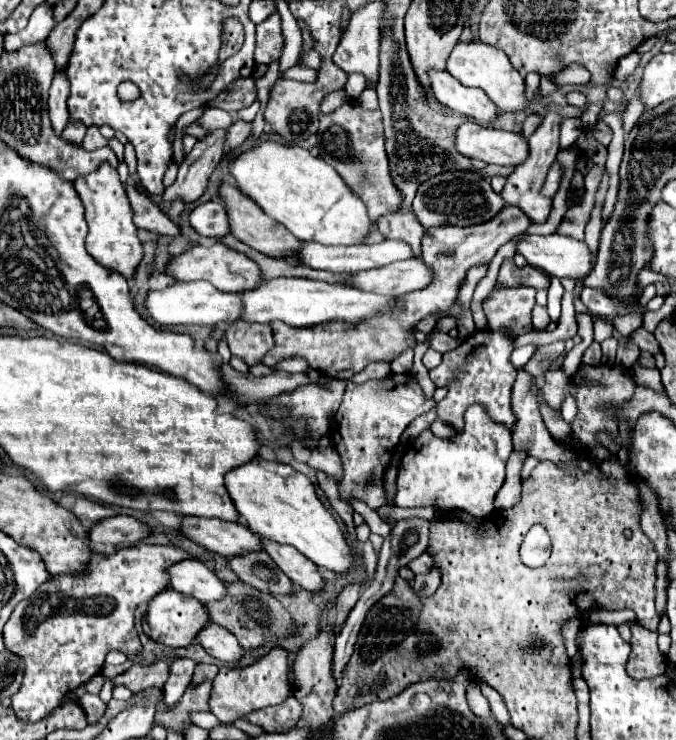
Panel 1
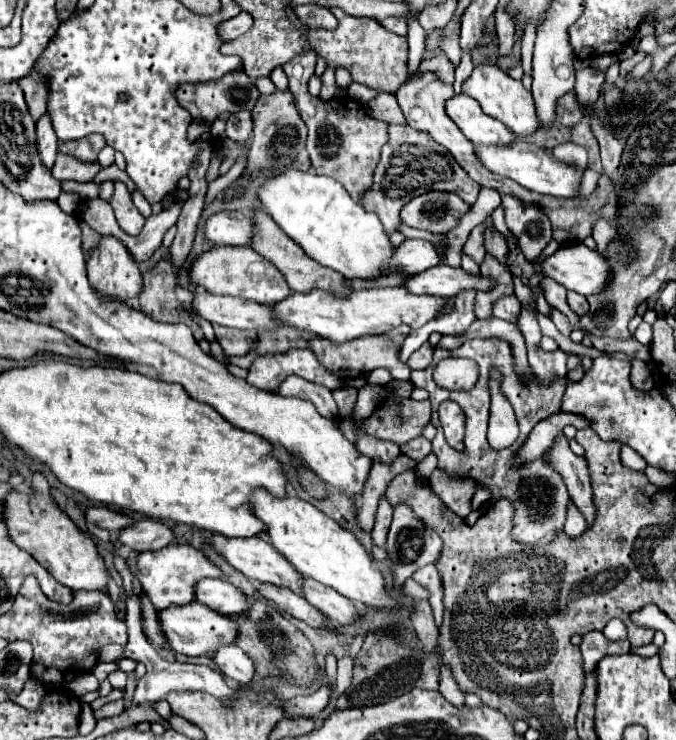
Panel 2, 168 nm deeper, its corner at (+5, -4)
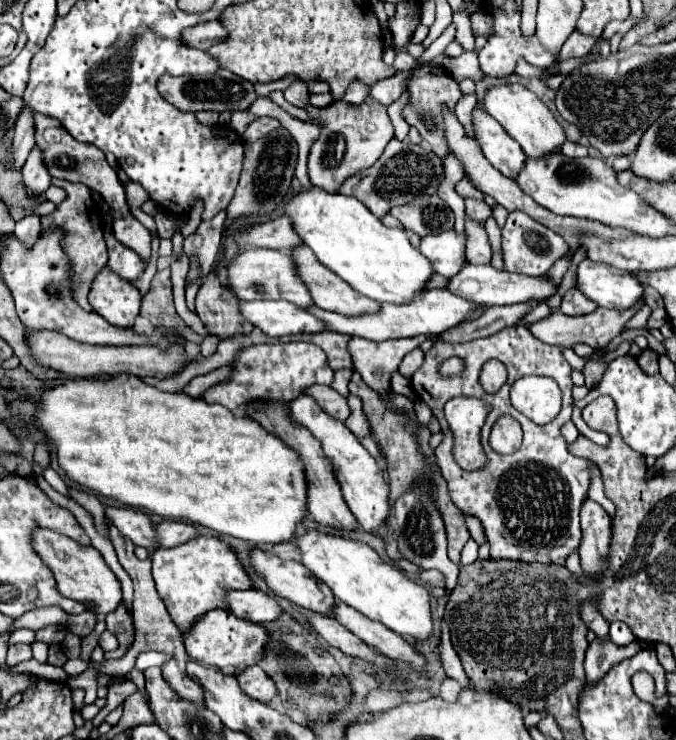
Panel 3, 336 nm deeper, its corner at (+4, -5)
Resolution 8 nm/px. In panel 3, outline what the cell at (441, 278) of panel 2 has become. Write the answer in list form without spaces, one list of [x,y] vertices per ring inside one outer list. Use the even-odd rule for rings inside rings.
[[[466,265],[452,281],[448,283],[448,291],[462,295],[478,305],[512,305],[512,303],[528,303],[528,301],[546,301],[558,293],[558,285],[554,285],[548,277],[530,277],[520,273],[498,271],[492,265]]]

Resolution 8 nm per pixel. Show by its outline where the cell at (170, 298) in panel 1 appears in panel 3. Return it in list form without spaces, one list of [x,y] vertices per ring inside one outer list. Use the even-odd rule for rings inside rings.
[[[262,299],[242,301],[240,311],[254,327],[262,329],[270,337],[282,337],[294,333],[318,333],[328,329],[322,323],[322,319],[286,301],[262,301]]]

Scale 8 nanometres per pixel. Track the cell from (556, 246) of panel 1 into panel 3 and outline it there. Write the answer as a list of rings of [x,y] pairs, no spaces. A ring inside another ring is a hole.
[[[584,259],[578,265],[578,289],[600,307],[630,309],[644,297],[644,285],[630,273]]]

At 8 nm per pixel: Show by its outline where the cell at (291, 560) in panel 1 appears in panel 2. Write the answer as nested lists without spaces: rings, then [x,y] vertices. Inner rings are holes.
[[[305,578],[301,594],[311,606],[317,606],[317,610],[341,624],[351,624],[357,616],[361,616],[361,610],[355,608],[345,596],[337,594],[335,590],[329,590],[327,586],[321,586],[319,582],[313,582],[313,578]]]

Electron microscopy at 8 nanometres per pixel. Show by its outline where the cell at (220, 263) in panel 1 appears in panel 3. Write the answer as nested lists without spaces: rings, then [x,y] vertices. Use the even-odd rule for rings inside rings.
[[[250,249],[240,253],[228,267],[226,267],[226,281],[236,291],[238,299],[254,301],[254,299],[286,299],[296,303],[298,307],[312,307],[314,301],[310,297],[308,287],[298,277],[296,265],[290,253],[276,251],[276,249]]]

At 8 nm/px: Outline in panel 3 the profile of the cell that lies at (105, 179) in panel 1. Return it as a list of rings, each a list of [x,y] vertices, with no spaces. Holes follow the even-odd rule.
[[[104,267],[92,283],[88,301],[92,311],[102,315],[110,325],[130,329],[140,311],[140,293],[132,283],[126,283],[108,267]]]

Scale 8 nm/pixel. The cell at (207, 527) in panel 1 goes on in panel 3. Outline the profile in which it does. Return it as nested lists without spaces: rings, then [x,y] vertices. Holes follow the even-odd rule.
[[[254,549],[252,555],[250,555],[250,561],[252,561],[252,567],[256,569],[256,573],[264,575],[266,583],[270,585],[270,589],[280,595],[280,597],[286,597],[290,599],[292,603],[296,603],[298,607],[302,609],[308,609],[312,613],[322,613],[326,617],[334,617],[334,607],[336,607],[336,599],[332,595],[332,591],[320,581],[316,579],[314,575],[310,575],[310,571],[302,565],[302,563],[296,563],[296,561],[284,561],[272,553],[266,553],[262,549]]]

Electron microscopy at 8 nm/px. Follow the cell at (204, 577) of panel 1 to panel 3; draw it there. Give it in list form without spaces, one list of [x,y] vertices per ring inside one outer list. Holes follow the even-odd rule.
[[[258,589],[248,591],[228,591],[230,611],[252,623],[270,623],[280,619],[282,607],[278,601]]]

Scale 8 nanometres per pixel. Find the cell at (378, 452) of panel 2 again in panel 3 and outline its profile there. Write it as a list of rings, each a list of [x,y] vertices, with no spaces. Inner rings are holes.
[[[348,395],[348,405],[352,407],[352,415],[346,419],[346,427],[356,435],[356,437],[368,437],[370,435],[370,429],[368,429],[368,423],[366,423],[366,417],[362,413],[362,401],[356,397],[356,395]]]

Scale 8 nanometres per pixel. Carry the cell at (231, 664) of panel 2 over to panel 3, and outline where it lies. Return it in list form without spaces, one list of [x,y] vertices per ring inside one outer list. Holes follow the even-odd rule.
[[[252,665],[246,671],[236,671],[234,675],[238,677],[242,691],[258,699],[260,703],[270,703],[278,695],[274,681],[258,665]]]

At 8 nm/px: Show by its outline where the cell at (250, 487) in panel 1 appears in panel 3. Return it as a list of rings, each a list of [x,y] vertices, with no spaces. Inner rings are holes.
[[[306,531],[296,537],[302,551],[302,565],[320,581],[324,581],[336,599],[354,607],[372,621],[384,623],[390,631],[402,637],[426,641],[432,635],[434,623],[430,613],[430,593],[426,587],[410,581],[400,569],[388,565],[366,543],[352,541],[340,535],[324,535]]]

